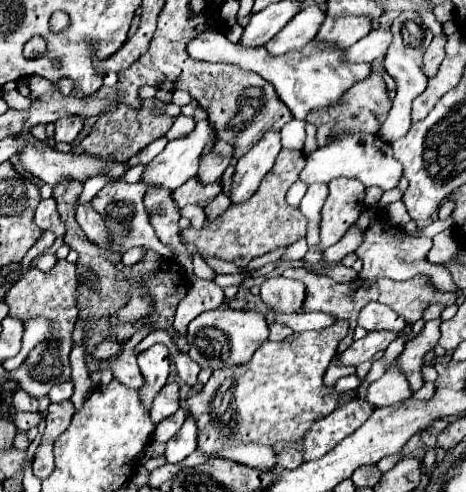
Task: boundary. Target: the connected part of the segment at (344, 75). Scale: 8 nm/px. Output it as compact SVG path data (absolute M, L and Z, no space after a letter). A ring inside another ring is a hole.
M202 32L188 44L188 54L196 60L206 62L230 62L242 70L250 70L264 80L268 80L280 100L288 106L294 118L304 120L306 114L314 108L336 104L342 94L356 82L362 82L372 74L370 64L350 64L344 60L344 50L334 50L334 46L316 44L314 40L304 46L300 52L286 52L282 56L268 56L266 48L244 48L240 44L232 44L220 32Z

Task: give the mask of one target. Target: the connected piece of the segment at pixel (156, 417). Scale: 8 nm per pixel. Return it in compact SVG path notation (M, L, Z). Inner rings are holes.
M168 382L152 402L150 420L154 424L158 424L164 418L168 418L170 414L174 414L176 410L178 410L178 384L176 382Z

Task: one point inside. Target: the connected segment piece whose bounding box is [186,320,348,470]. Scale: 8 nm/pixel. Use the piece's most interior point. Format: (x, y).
(277, 397)

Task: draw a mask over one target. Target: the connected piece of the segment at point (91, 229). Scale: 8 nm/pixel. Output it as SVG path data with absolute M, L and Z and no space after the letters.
M90 202L80 204L76 208L76 220L80 228L86 232L90 242L94 242L100 248L108 248L108 230L106 230L104 218L90 206Z

